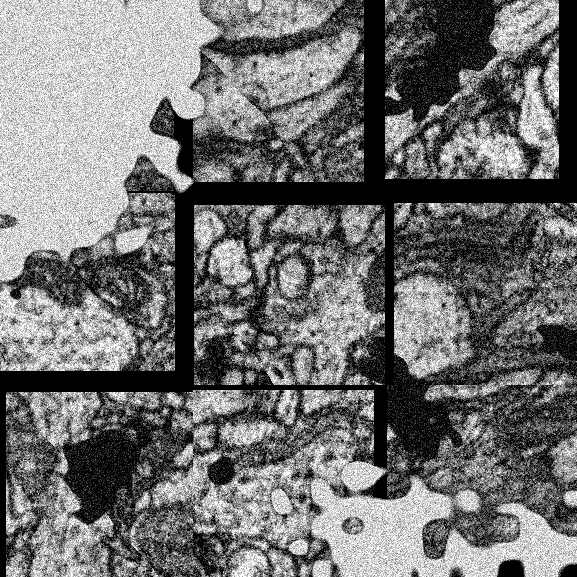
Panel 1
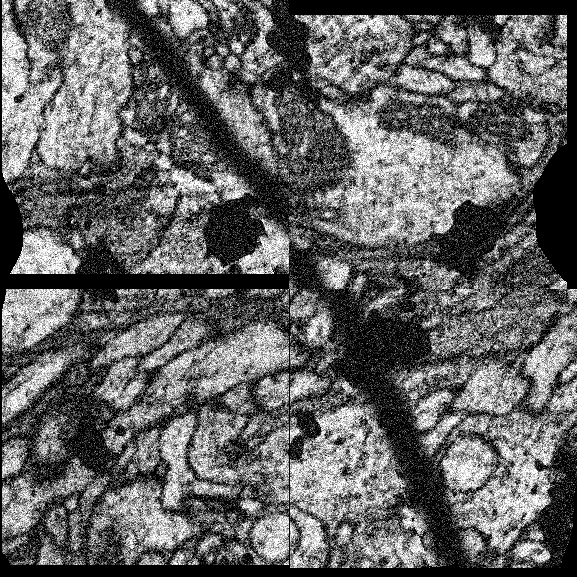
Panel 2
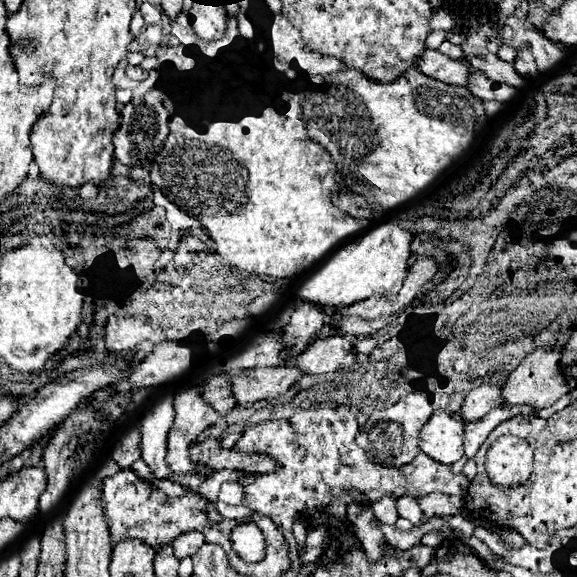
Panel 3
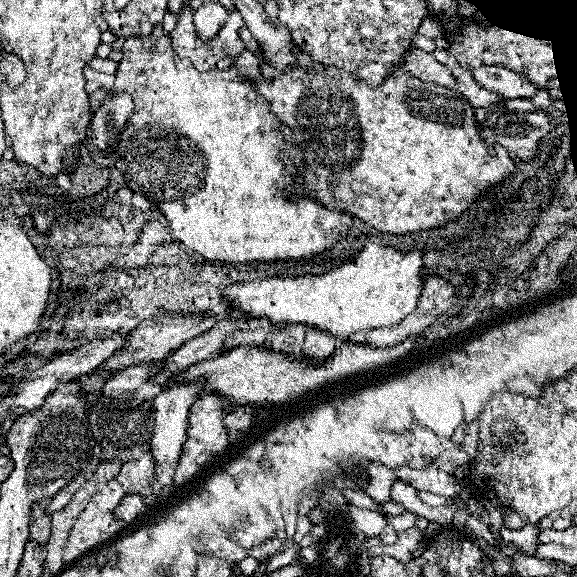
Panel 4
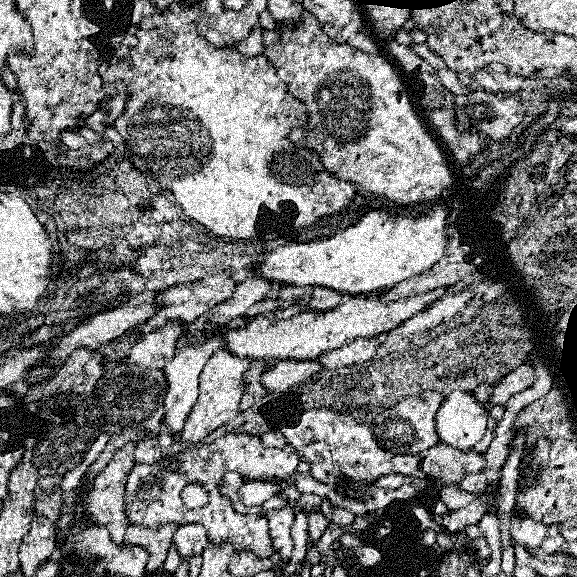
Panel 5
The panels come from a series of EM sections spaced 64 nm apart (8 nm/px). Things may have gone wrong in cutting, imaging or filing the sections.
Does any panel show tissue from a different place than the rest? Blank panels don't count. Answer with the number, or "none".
none

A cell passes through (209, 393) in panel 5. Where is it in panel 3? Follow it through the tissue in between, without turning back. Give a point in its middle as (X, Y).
(193, 415)

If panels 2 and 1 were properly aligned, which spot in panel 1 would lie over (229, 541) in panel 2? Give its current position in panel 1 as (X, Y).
(206, 569)

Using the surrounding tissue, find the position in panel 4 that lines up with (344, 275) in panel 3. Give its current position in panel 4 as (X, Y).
(346, 307)

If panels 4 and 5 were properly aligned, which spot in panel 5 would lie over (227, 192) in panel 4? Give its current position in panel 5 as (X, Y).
(238, 174)

